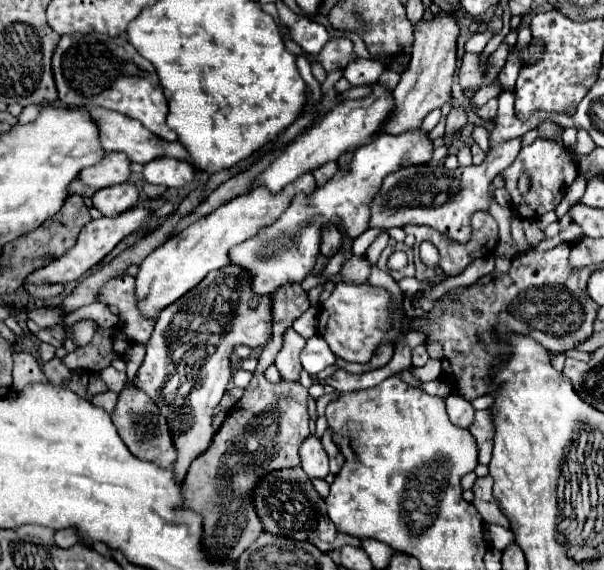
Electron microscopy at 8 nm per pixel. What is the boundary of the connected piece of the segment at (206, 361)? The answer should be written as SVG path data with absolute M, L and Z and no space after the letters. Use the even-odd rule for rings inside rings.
M230 267L210 273L198 289L192 289L182 301L176 301L176 305L170 305L160 313L146 345L144 363L130 383L148 393L158 409L162 409L162 417L170 421L178 451L174 463L174 477L178 481L186 477L190 463L208 449L210 439L216 433L212 427L212 409L220 403L230 385L230 355L234 345L242 343L256 349L266 345L272 335L270 297L258 297L260 305L252 311L248 301L254 297L258 295L252 293L250 275L246 275L244 269L236 267L236 275L232 275ZM210 297L218 297L220 303L214 303L214 299L210 301Z

